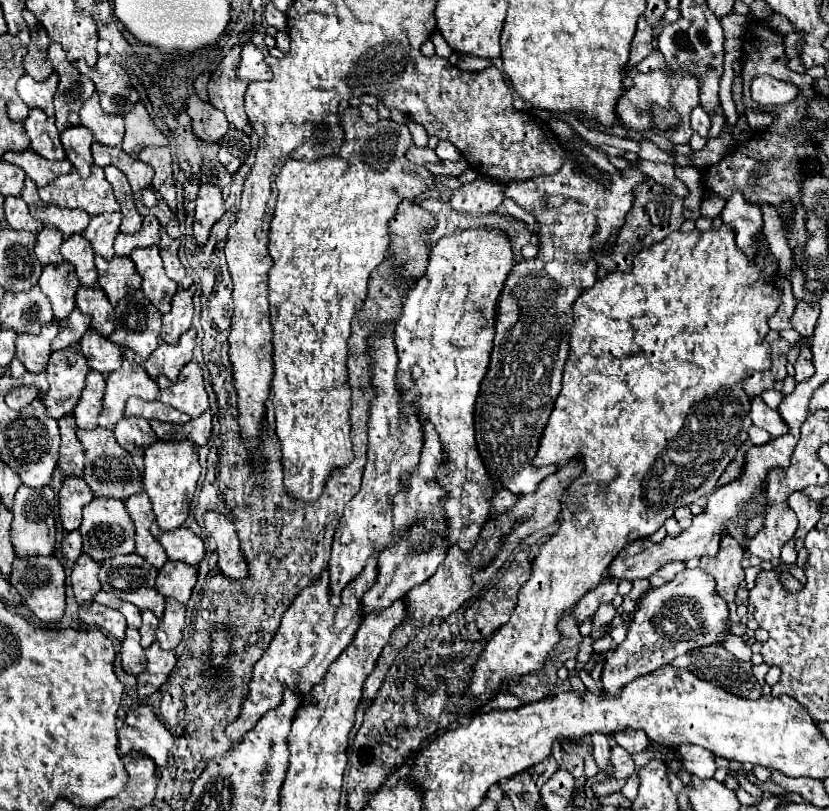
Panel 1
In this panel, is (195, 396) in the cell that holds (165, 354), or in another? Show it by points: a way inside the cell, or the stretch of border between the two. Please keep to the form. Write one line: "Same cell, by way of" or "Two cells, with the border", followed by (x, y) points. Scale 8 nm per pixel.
Two cells, with the border (156, 380), (164, 376), (171, 382), (176, 382), (180, 376), (180, 371), (193, 360)

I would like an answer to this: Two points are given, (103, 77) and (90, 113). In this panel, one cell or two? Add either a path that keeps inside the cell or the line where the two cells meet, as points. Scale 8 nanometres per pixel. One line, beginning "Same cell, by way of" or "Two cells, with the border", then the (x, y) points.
Two cells, with the border (96, 92), (99, 95), (100, 107), (105, 112), (108, 112), (108, 115), (119, 115), (120, 117), (123, 117)

